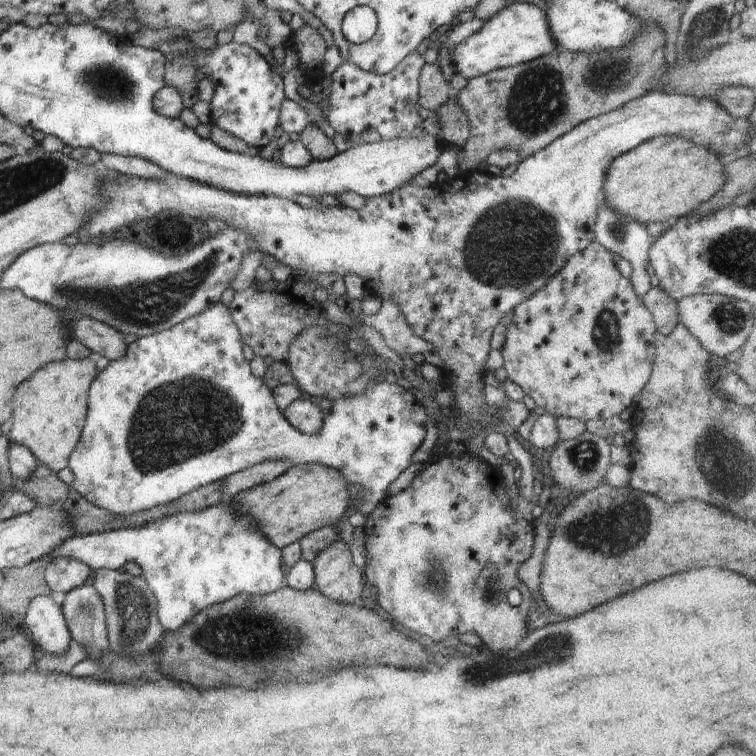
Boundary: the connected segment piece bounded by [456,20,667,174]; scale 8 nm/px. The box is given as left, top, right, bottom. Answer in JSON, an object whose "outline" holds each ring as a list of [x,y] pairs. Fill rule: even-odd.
{"outline":[[[647,20],[641,36],[620,49],[586,54],[556,46],[531,62],[470,78],[456,98],[470,126],[459,172],[475,174],[482,160],[499,150],[513,150],[526,159],[586,120],[610,114],[654,91],[667,64],[664,46],[664,33]]]}

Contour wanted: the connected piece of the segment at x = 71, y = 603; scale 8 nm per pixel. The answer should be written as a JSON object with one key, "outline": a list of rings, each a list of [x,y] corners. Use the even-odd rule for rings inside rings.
{"outline":[[[84,584],[68,592],[66,599],[61,604],[61,608],[66,620],[66,626],[70,630],[71,640],[76,640],[80,646],[84,646],[92,654],[92,660],[100,658],[108,650],[109,641],[105,607],[100,594],[94,589],[94,586]]]}

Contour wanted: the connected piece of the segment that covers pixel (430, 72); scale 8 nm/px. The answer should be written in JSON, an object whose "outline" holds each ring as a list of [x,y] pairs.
{"outline":[[[426,63],[419,76],[419,104],[437,112],[442,104],[449,102],[448,87],[440,68],[434,63]]]}

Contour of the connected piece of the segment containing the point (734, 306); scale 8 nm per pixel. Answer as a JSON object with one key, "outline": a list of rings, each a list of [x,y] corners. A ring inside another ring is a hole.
{"outline":[[[698,294],[677,302],[679,322],[702,344],[710,355],[725,357],[735,352],[754,326],[753,308],[748,302],[718,294]]]}

